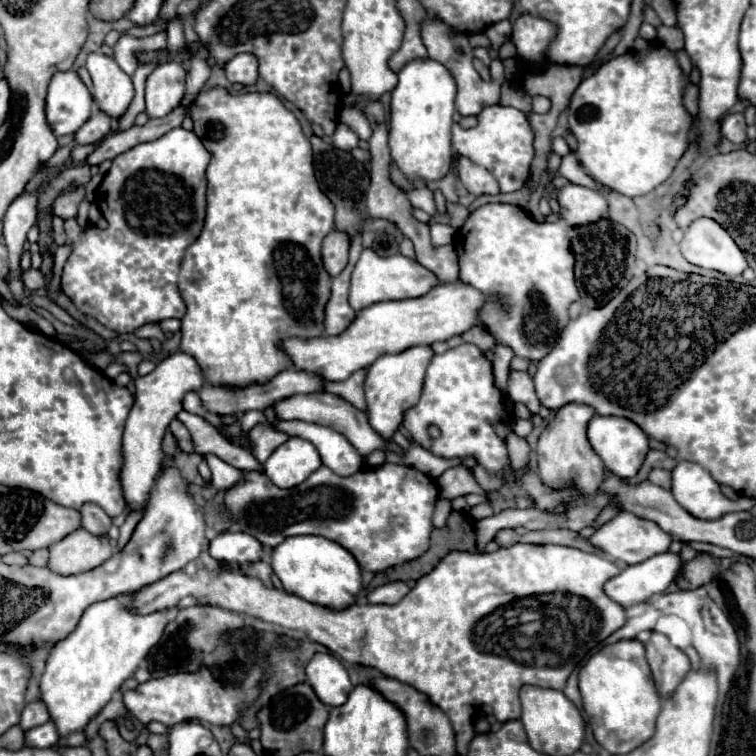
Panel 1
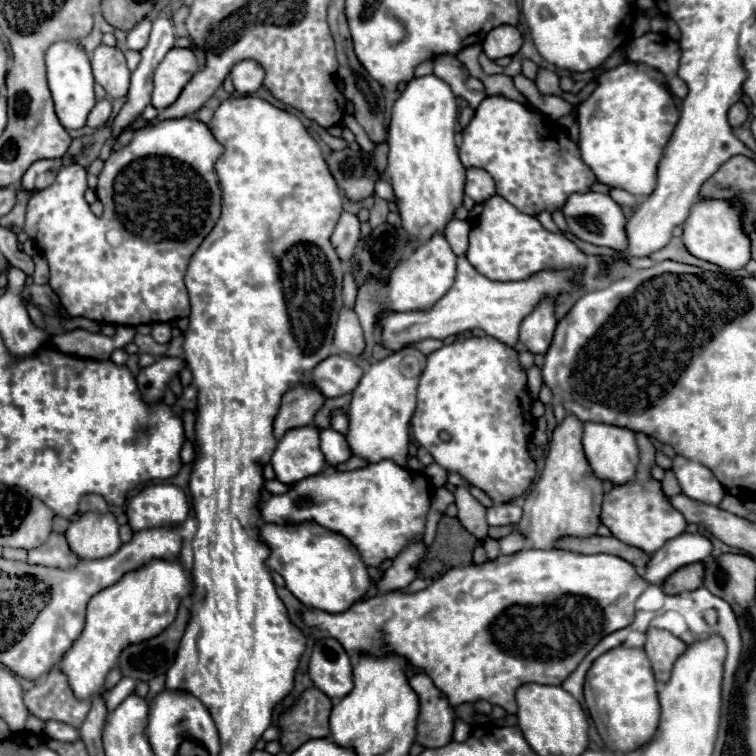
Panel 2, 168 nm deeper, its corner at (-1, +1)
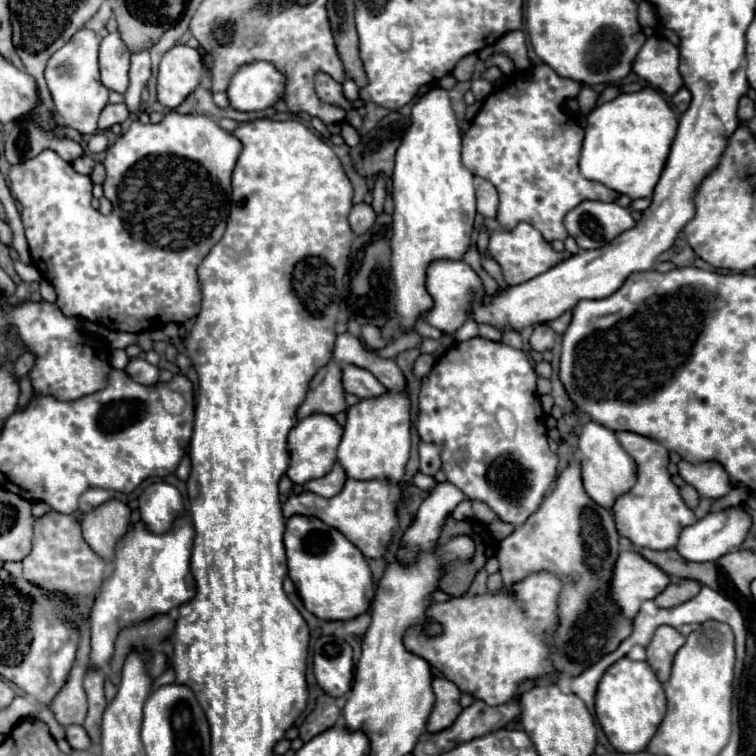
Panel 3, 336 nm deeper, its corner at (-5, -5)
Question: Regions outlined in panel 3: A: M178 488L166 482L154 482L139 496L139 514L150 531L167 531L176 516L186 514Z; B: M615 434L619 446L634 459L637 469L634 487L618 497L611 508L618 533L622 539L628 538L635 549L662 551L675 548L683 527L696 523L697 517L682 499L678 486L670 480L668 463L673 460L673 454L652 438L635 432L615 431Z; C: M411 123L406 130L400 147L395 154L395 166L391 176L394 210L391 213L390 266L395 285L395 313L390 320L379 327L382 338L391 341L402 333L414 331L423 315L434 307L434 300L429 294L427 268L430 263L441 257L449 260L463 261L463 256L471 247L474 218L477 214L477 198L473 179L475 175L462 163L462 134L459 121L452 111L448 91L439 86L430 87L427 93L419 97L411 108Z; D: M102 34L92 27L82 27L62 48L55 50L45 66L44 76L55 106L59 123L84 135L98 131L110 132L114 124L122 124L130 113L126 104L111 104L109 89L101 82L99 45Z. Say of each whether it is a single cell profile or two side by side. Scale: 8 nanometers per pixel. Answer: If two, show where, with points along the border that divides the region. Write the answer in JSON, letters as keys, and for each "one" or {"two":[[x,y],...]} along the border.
{"A":"one","B":"one","C":"one","D":{"two":[[109,103],[101,110],[97,117],[96,124],[99,130]]}}

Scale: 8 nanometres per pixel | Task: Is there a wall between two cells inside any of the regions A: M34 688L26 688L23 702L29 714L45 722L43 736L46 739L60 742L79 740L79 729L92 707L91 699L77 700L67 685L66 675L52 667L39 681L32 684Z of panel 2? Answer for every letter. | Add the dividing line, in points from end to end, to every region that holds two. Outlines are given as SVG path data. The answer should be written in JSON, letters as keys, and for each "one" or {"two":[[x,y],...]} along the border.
{"A":{"two":[[45,722],[48,719],[54,719],[78,729]]}}

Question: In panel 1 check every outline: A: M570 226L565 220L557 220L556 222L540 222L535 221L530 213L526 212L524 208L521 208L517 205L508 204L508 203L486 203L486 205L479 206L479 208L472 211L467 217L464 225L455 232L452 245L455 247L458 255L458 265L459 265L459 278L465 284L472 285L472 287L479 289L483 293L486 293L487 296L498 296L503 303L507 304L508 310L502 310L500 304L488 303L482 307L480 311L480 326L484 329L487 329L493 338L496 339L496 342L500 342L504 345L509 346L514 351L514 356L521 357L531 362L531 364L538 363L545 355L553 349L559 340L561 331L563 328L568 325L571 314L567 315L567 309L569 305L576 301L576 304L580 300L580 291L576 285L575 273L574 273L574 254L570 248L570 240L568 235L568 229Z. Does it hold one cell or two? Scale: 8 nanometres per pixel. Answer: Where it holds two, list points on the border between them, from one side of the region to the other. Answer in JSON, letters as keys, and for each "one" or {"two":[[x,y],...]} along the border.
{"A":"one"}

